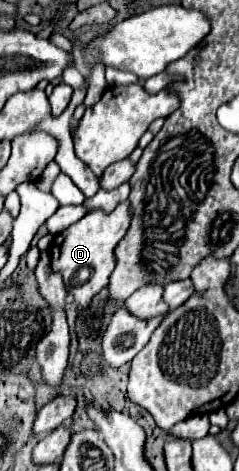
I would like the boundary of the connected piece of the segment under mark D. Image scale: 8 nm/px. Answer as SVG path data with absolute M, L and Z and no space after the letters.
M126 200L126 202L118 204L112 212L92 210L80 222L72 224L70 228L66 228L58 236L54 236L52 246L50 246L52 266L58 272L62 272L64 286L70 294L74 294L76 306L80 310L86 310L92 296L98 294L108 284L108 278L110 278L114 262L116 262L114 250L116 250L116 244L126 236L130 218L132 218L132 212L130 212L130 204Z

